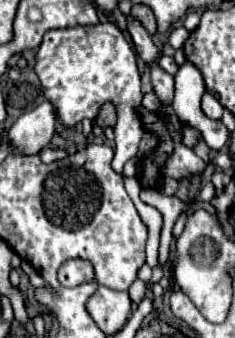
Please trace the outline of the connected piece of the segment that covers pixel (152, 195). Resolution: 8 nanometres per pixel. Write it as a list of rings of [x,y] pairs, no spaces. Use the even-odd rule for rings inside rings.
[[[143,189],[141,191],[141,201],[147,205],[157,207],[163,213],[163,227],[161,227],[161,245],[159,245],[159,265],[153,269],[153,277],[147,281],[147,291],[159,283],[159,279],[163,277],[163,265],[169,259],[169,245],[171,245],[171,231],[175,221],[179,219],[181,213],[185,213],[189,207],[185,201],[181,201],[177,195],[163,195],[157,189]]]

